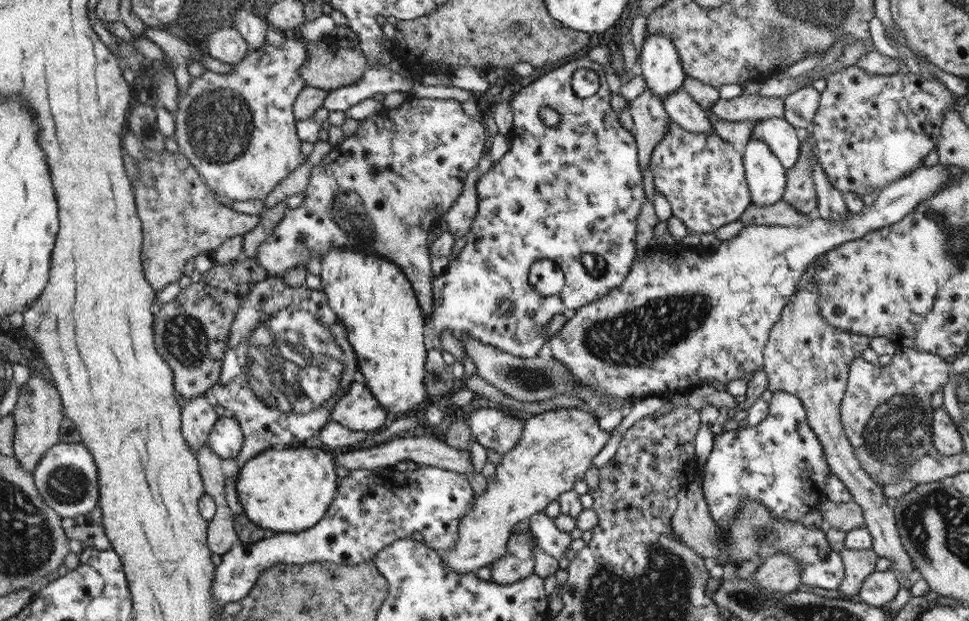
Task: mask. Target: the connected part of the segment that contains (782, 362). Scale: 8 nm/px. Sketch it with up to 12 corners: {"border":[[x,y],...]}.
{"border":[[797,286],[770,331],[768,390],[802,401],[829,470],[863,510],[872,549],[910,572],[894,509],[840,422],[866,335]]}

